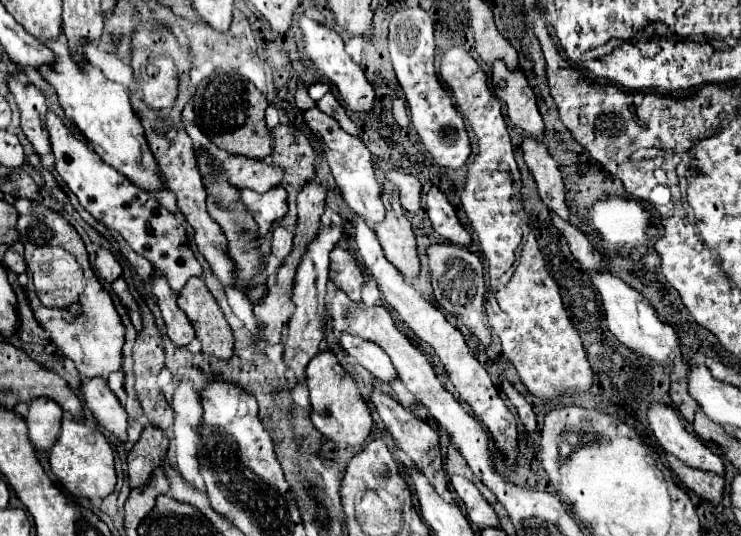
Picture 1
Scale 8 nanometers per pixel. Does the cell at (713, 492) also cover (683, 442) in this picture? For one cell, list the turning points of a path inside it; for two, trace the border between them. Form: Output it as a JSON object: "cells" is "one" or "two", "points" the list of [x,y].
{"cells":"two","points":[[664,454],[679,458],[690,468],[713,472],[724,477]]}

